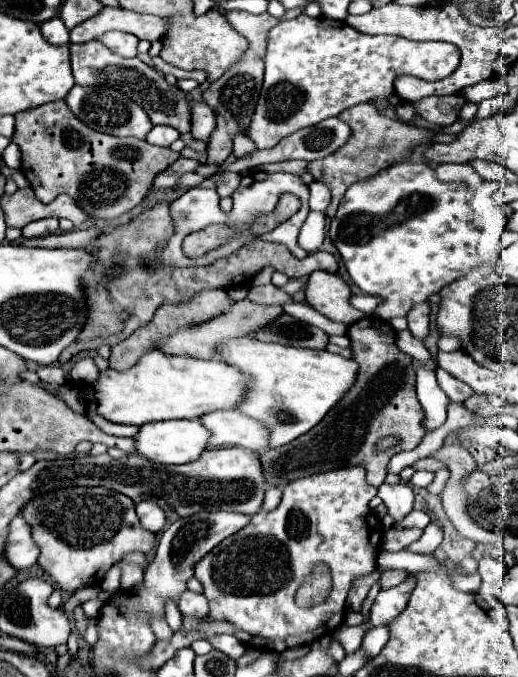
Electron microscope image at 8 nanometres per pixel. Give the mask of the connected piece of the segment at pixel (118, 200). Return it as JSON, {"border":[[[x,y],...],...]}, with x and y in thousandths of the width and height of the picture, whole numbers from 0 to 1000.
{"border":[[[104,148],[104,151],[73,157],[73,160],[31,168],[23,210],[39,216],[39,225],[42,225],[39,251],[58,266],[62,281],[77,298],[93,301],[112,287],[131,287],[135,292],[143,292],[154,301],[154,307],[178,325],[228,322],[232,316],[255,310],[286,287],[297,263],[313,251],[320,251],[332,239],[340,239],[347,230],[344,225],[332,225],[328,219],[309,219],[282,207],[224,204],[224,201],[185,195],[185,192],[170,189],[166,183],[158,183],[151,174],[143,174],[143,168],[135,165],[135,160],[124,148]]]}

